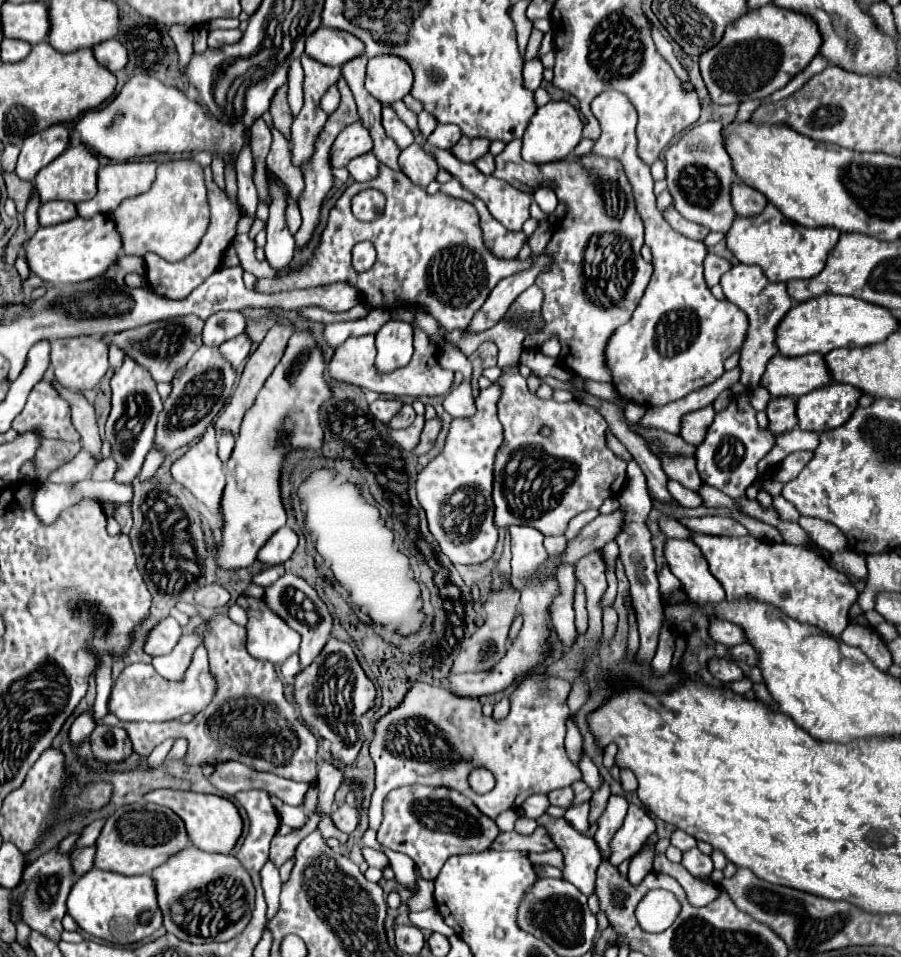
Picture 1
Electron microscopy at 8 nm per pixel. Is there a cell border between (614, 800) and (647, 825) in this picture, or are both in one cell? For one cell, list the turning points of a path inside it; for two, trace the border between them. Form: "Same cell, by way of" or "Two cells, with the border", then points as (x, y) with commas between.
Two cells, with the border (608, 856), (610, 856), (610, 840), (627, 816), (628, 803)

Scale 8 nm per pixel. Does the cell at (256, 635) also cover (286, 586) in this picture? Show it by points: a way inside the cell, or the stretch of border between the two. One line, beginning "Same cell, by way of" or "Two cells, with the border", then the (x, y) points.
Two cells, with the border (262, 600), (270, 608), (273, 608), (273, 611), (276, 611), (277, 615), (280, 615), (289, 624), (289, 627), (300, 633), (301, 639)

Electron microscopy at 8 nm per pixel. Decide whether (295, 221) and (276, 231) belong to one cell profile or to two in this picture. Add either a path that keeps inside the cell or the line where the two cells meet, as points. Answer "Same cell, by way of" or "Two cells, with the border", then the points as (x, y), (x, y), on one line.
Two cells, with the border (284, 194), (284, 198), (286, 201), (284, 214), (285, 221), (287, 227), (289, 228), (289, 231), (293, 235)

